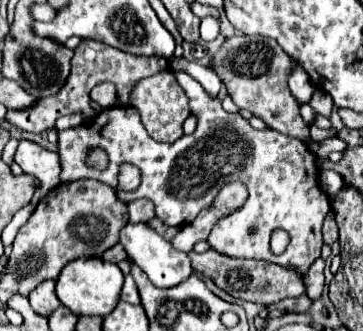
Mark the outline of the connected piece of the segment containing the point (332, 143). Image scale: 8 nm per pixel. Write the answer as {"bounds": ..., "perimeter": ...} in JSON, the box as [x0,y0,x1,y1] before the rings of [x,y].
{"bounds":[317,137,346,159],"perimeter":[[[339,137],[325,139],[321,142],[317,156],[322,159],[327,159],[332,151],[343,152],[345,149],[346,143],[344,143]]]}

